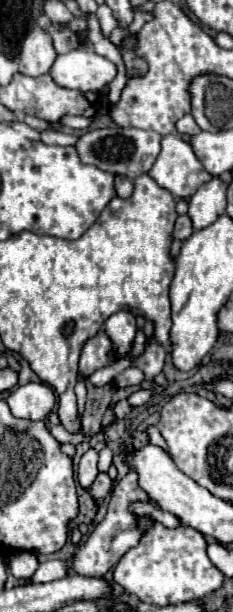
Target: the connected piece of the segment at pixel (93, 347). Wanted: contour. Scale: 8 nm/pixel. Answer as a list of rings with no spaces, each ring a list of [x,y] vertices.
[[[100,328],[100,332],[96,332],[92,338],[88,338],[86,344],[82,346],[78,372],[80,372],[80,376],[88,378],[96,370],[100,370],[108,364],[114,364],[116,360],[118,358],[112,354],[112,342],[110,342],[108,334],[104,332],[104,328]]]

